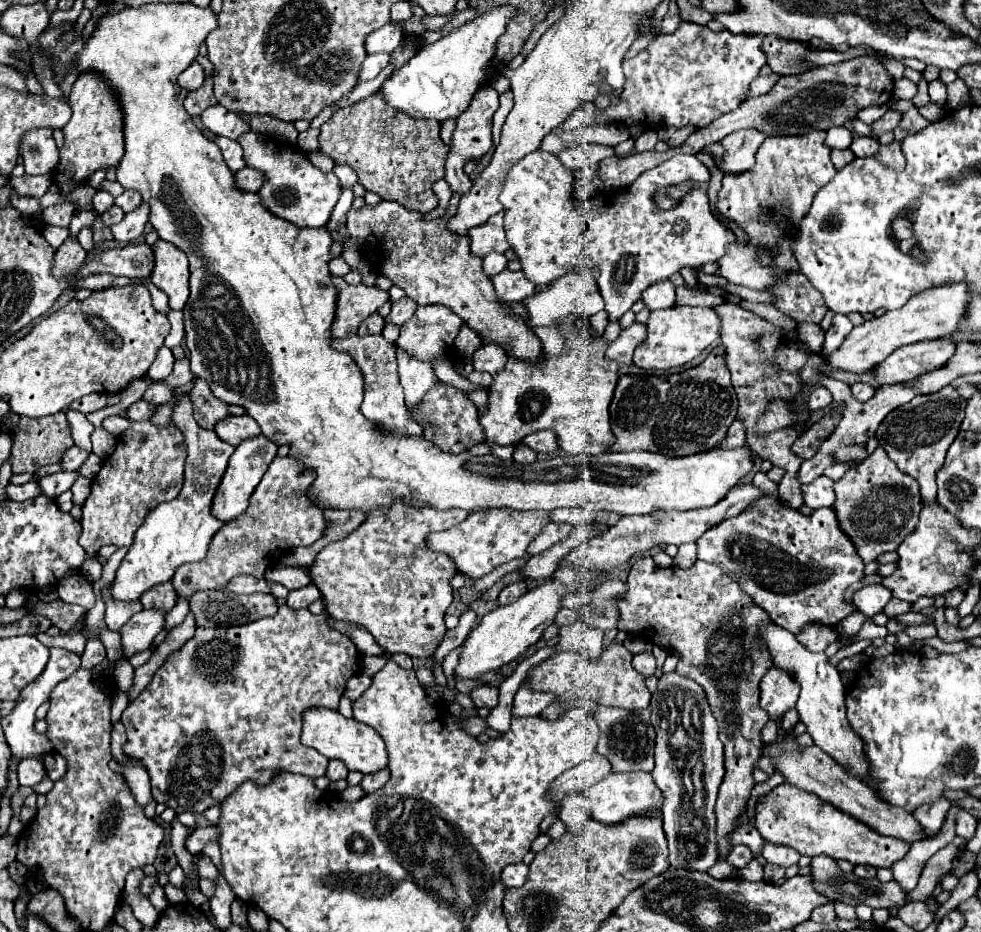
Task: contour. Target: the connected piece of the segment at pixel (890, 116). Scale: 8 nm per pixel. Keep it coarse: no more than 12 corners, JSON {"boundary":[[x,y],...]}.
{"boundary":[[888,109],[870,125],[872,135],[894,131],[902,117],[900,111]]}

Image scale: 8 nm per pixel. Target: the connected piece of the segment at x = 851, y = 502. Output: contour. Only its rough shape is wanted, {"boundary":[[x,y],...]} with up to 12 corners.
{"boundary":[[882,447],[834,483],[864,563],[920,521],[920,485]]}

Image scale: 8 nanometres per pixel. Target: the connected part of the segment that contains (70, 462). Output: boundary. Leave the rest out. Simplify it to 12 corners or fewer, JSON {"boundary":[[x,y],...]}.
{"boundary":[[70,447],[60,465],[62,471],[76,471],[88,457],[80,447]]}

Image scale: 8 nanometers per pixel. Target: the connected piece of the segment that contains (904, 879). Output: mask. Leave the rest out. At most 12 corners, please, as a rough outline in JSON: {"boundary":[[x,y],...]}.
{"boundary":[[952,803],[942,831],[920,843],[910,843],[904,859],[890,869],[894,879],[912,891],[926,861],[956,837]]}

